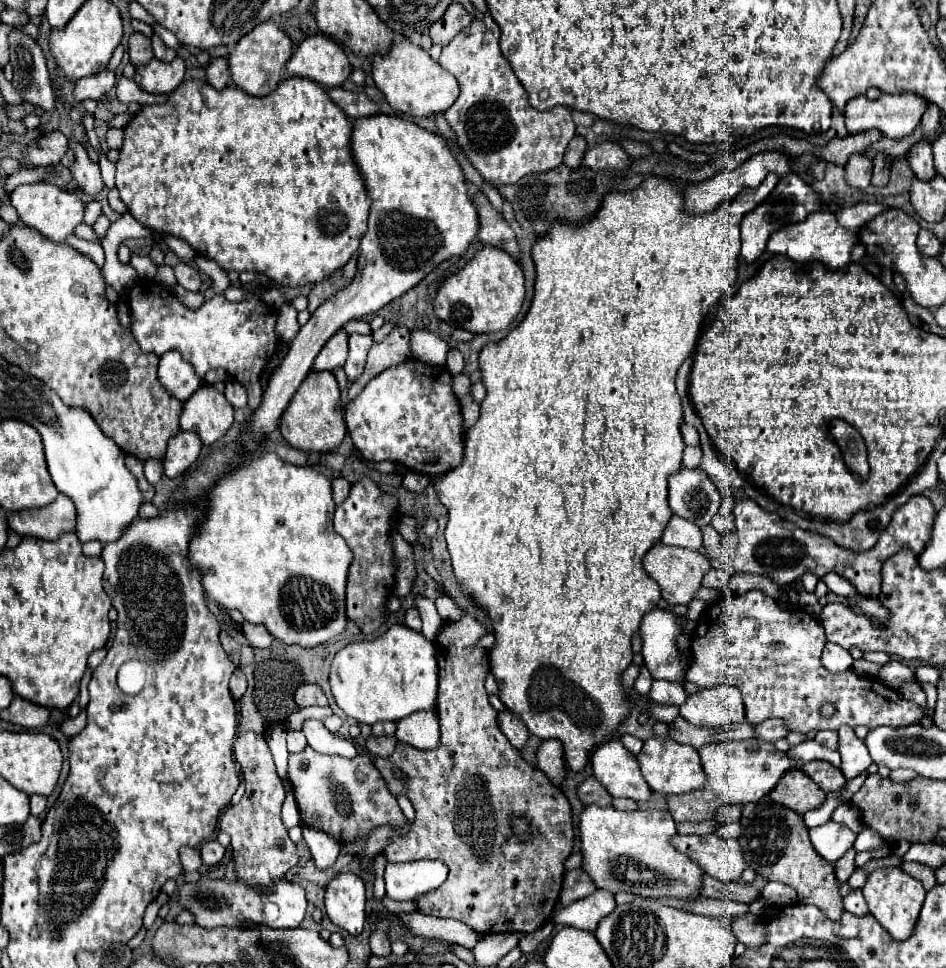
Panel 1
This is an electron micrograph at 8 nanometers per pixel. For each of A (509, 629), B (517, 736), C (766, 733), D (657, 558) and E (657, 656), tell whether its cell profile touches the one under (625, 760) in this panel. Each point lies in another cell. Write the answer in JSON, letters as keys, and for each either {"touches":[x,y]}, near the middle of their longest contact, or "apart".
{"A":{"touches":[597,747]},"B":"apart","C":"apart","D":"apart","E":"apart"}

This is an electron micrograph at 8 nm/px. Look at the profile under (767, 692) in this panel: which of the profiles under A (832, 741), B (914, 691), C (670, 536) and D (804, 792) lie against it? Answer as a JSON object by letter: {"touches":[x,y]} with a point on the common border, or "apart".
{"A":{"touches":[828,728]},"B":{"touches":[910,699]},"C":"apart","D":"apart"}

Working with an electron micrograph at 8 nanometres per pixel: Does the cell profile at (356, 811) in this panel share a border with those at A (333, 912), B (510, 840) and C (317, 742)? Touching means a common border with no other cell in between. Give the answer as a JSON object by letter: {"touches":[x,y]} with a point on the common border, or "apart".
{"A":"apart","B":{"touches":[383,778]},"C":{"touches":[331,754]}}

